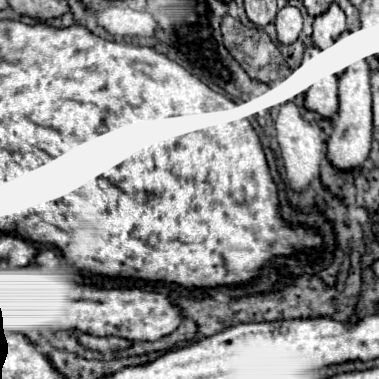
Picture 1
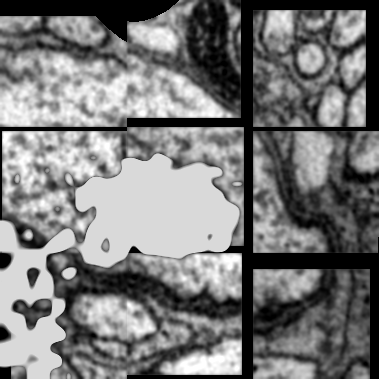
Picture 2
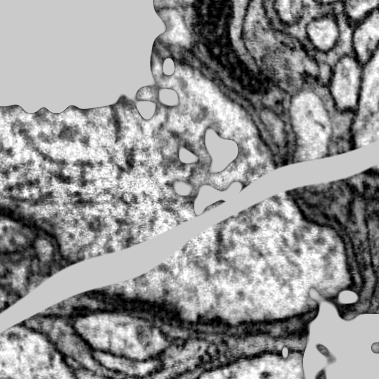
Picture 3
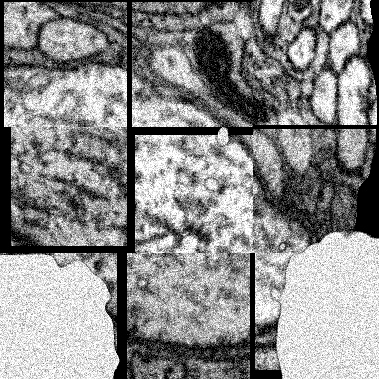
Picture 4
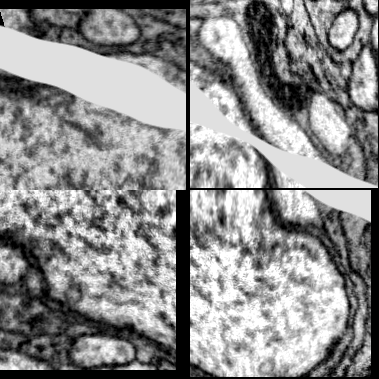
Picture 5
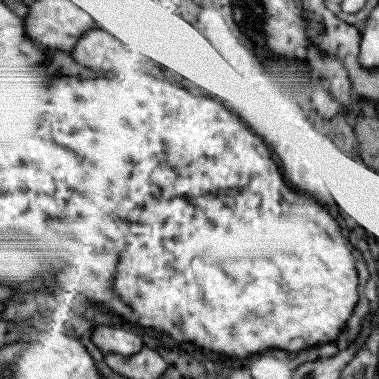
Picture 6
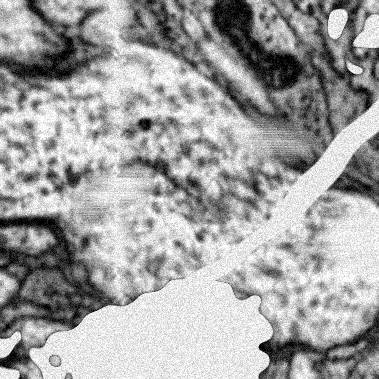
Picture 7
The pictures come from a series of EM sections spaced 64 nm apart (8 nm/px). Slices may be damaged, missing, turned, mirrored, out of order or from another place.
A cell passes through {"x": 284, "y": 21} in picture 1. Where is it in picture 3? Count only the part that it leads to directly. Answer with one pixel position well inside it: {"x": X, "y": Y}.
{"x": 323, "y": 32}

